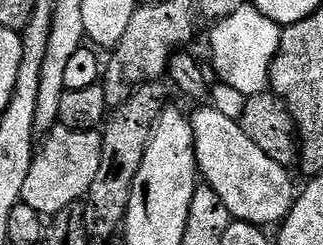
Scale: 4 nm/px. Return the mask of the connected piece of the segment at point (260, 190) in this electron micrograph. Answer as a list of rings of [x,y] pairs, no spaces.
[[[210,106],[196,107],[189,119],[195,139],[195,157],[199,163],[200,177],[217,190],[221,202],[229,206],[232,217],[244,224],[268,226],[282,225],[295,205],[297,187],[291,181],[286,167],[278,165],[264,150],[245,134],[240,121],[217,114]]]

